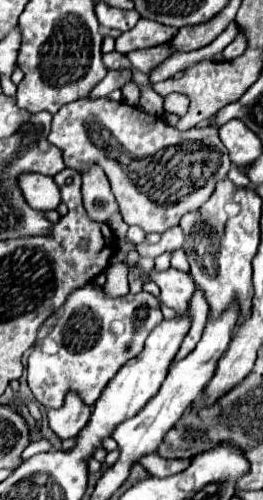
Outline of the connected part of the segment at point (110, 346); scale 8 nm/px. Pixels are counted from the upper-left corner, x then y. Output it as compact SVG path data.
M94 284L74 290L74 294L66 298L60 316L50 330L50 338L60 346L58 354L48 356L34 350L28 356L26 372L34 398L46 408L58 408L64 404L66 394L74 392L86 406L94 406L106 388L106 382L114 378L120 366L142 352L144 340L162 318L158 300L148 292L110 298Z

